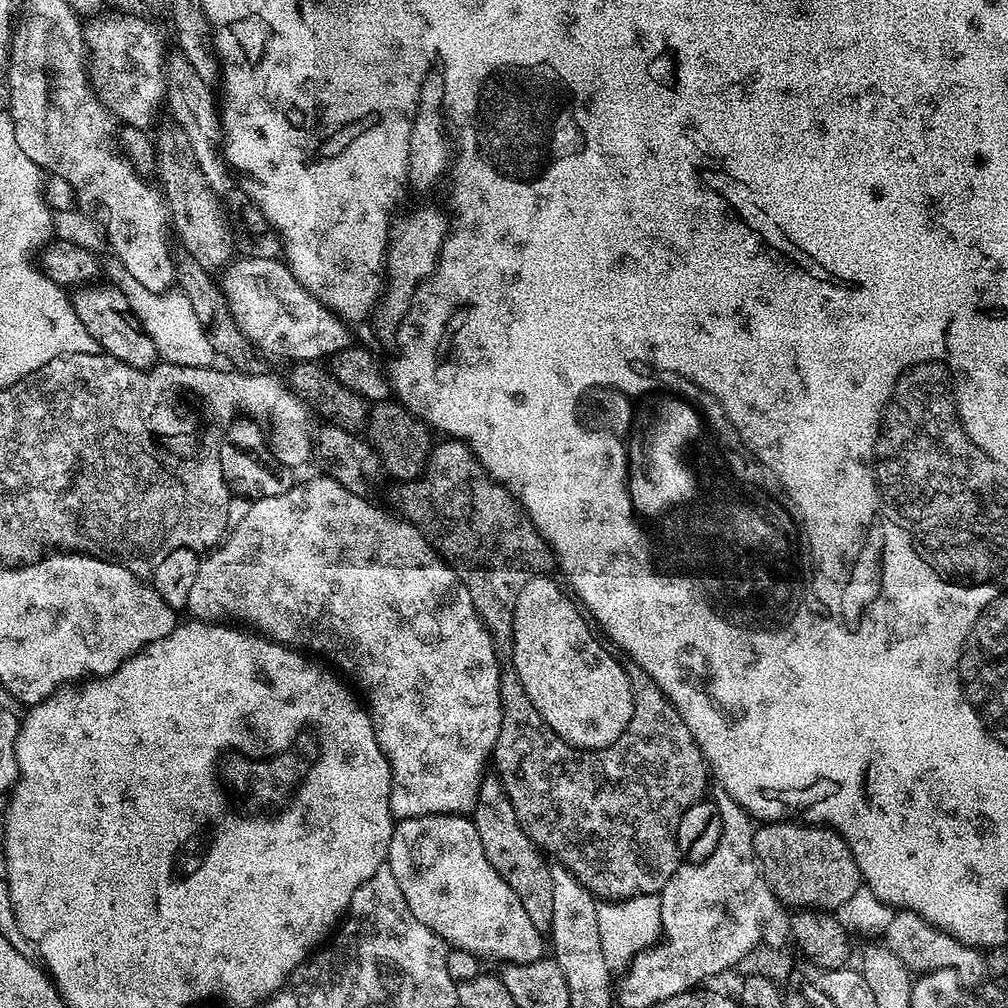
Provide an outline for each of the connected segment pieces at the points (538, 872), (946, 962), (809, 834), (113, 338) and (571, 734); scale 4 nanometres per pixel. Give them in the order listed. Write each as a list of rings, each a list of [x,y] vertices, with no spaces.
[[[485,775],[484,781],[480,783],[478,798],[470,813],[470,819],[476,825],[478,839],[482,841],[482,854],[486,854],[486,864],[494,866],[502,882],[506,882],[506,886],[510,886],[510,890],[518,894],[518,902],[522,902],[528,915],[527,920],[534,922],[538,929],[551,929],[554,914],[554,894],[550,894],[552,868],[547,864],[549,861],[545,853],[537,848],[526,834],[526,830],[522,830],[518,814],[514,814],[514,806],[510,806],[510,798],[499,776]]]
[[[900,910],[895,913],[893,922],[883,934],[888,949],[897,956],[913,973],[923,974],[949,968],[958,974],[958,978],[970,989],[985,983],[988,971],[984,961],[984,952],[979,948],[971,948],[949,932],[934,927],[926,922],[917,912]]]
[[[773,820],[757,827],[754,834],[756,860],[760,863],[760,872],[767,880],[770,890],[781,905],[789,904],[789,909],[819,908],[835,910],[853,897],[854,892],[862,885],[862,877],[854,862],[850,846],[832,828],[823,824],[805,824],[795,820]]]
[[[104,284],[93,292],[76,290],[71,293],[70,299],[74,306],[74,314],[78,314],[78,322],[86,326],[86,334],[98,342],[100,351],[105,356],[113,356],[135,368],[149,369],[157,363],[158,357],[152,336],[141,328],[135,314],[129,308],[126,297],[116,286],[111,288]]]
[[[537,574],[533,576],[530,582],[526,582],[526,585],[519,591],[518,599],[515,603],[511,663],[519,676],[519,680],[522,682],[523,689],[526,690],[527,697],[530,698],[531,704],[542,715],[547,725],[568,744],[584,751],[592,751],[612,745],[625,732],[625,728],[629,725],[630,718],[633,716],[633,692],[625,665],[620,664],[600,644],[588,626],[589,621],[582,615],[582,612],[581,617],[579,611],[581,612],[581,609],[575,604],[575,601],[566,592],[564,594],[561,588],[550,579],[549,575]]]

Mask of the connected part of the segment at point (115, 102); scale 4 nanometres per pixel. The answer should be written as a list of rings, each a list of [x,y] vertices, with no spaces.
[[[120,12],[117,16],[96,14],[83,25],[84,47],[88,80],[96,97],[121,125],[130,128],[151,129],[156,111],[161,111],[166,100],[164,70],[166,51],[160,32],[148,20]]]

